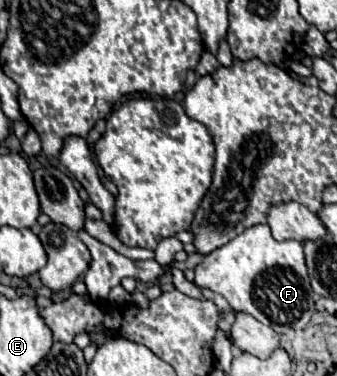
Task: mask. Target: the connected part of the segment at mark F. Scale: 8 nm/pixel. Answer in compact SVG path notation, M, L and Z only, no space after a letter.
M267 224L247 228L229 244L207 254L203 262L195 266L195 284L221 294L231 310L251 314L279 334L305 328L315 312L303 244L297 240L277 242Z

